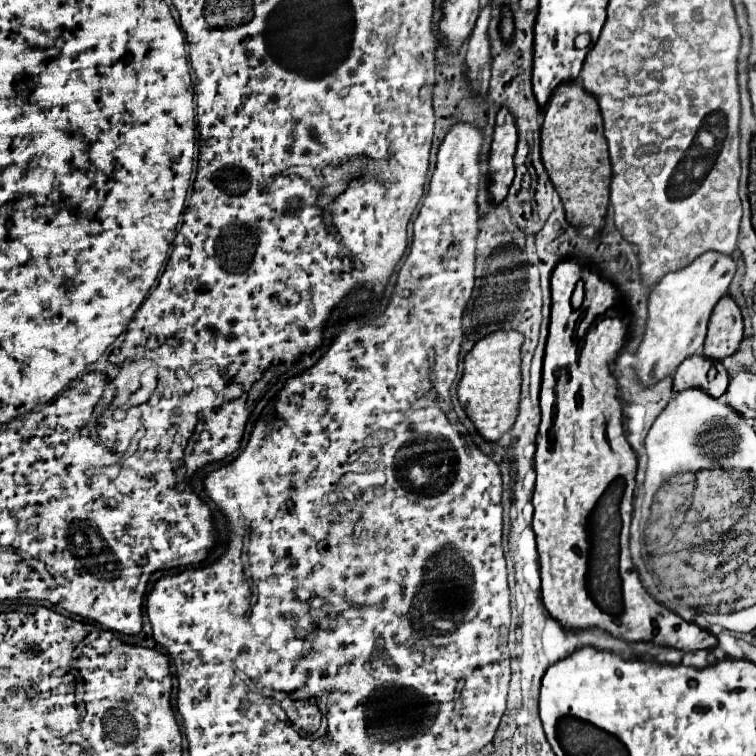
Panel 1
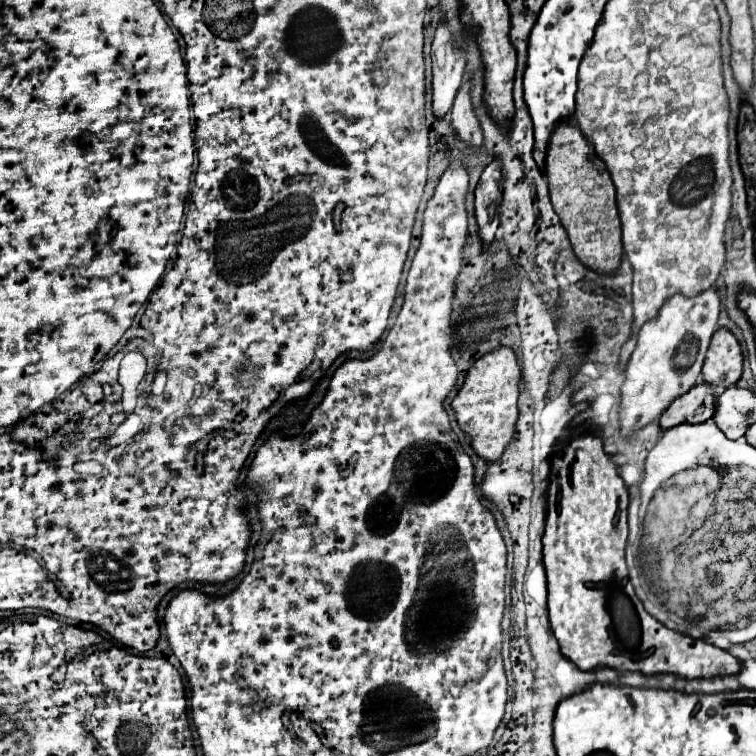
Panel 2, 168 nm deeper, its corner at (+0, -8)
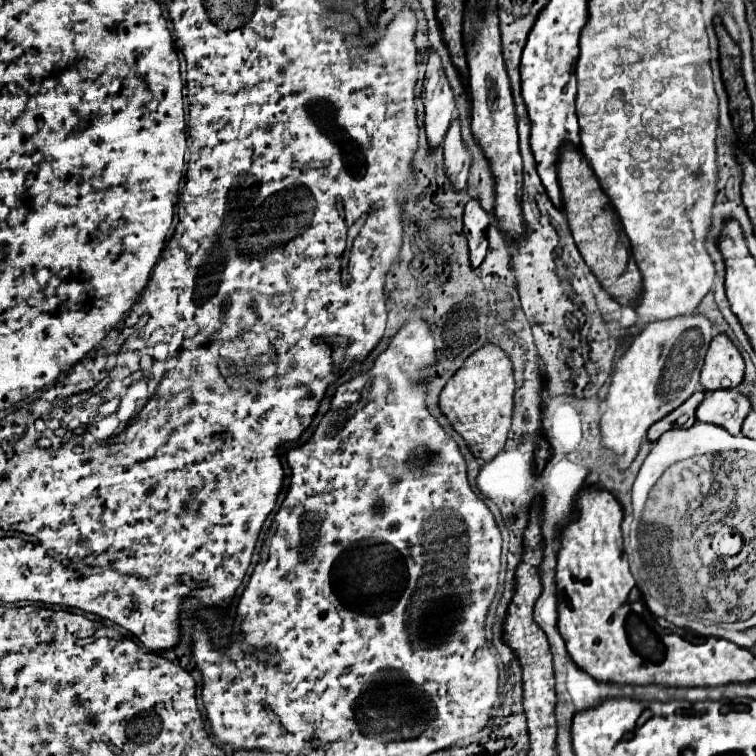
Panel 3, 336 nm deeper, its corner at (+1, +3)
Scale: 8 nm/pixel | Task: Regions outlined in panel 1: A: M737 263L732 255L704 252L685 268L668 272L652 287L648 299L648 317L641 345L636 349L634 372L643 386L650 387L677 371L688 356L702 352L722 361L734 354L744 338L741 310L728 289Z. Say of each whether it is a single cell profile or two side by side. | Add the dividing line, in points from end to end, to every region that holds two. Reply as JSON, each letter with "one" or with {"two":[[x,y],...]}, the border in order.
{"A":{"two":[[727,294],[723,295],[714,305],[707,322],[707,330],[701,351]]}}

